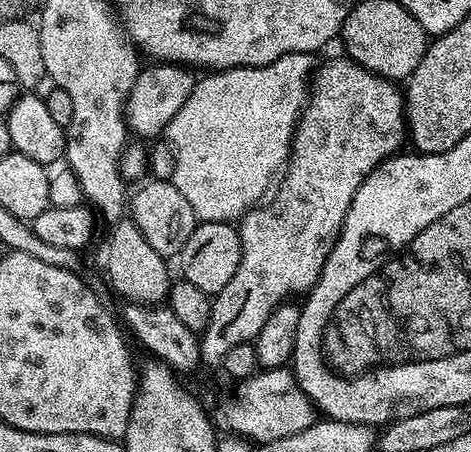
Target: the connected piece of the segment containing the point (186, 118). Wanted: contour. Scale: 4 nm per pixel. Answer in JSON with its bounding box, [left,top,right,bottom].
[167,54,315,223]

